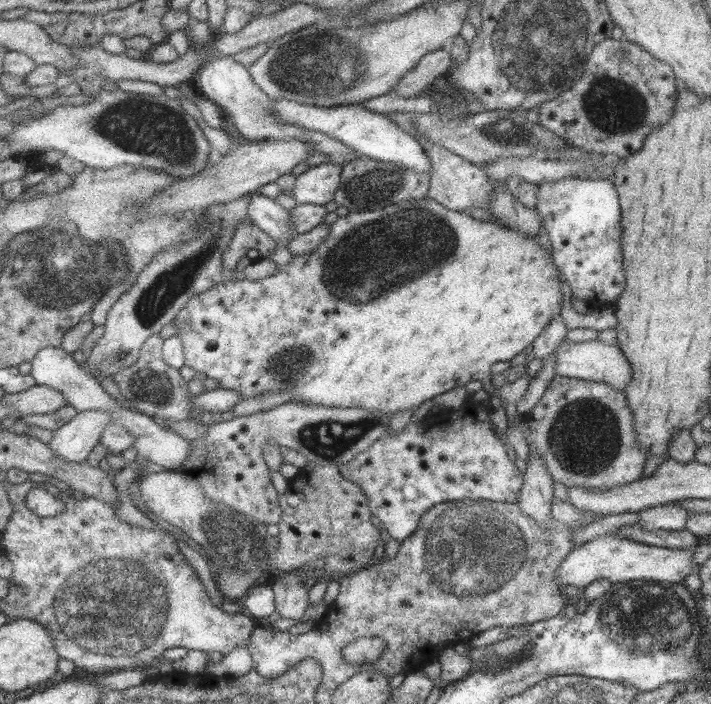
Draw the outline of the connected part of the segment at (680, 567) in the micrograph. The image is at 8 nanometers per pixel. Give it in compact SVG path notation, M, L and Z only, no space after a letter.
M601 535L584 543L584 546L574 547L561 562L555 577L560 587L576 586L580 591L599 578L607 578L611 583L644 579L671 582L674 585L692 574L694 550L694 547L650 546L636 540L620 539L615 535Z

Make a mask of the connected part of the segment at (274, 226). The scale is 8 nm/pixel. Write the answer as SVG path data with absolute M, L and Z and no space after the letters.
M262 194L249 195L248 214L250 222L261 228L277 243L287 244L291 241L291 214L276 200Z

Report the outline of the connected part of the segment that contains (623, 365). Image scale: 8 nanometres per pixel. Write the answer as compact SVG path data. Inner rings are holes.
M598 339L581 343L566 343L563 340L563 344L553 354L556 355L556 375L606 383L616 391L622 391L622 393L630 385L630 380L633 377L633 368L630 361L624 356L619 347L604 344Z

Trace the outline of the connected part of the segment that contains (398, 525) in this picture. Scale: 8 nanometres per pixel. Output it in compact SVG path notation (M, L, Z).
M466 403L458 410L432 413L419 423L409 423L402 431L391 433L385 430L374 444L356 455L345 465L340 464L340 472L352 482L361 486L369 500L371 513L377 516L388 530L390 537L401 543L418 529L421 516L432 506L441 502L471 499L511 502L518 500L525 475L508 457L504 442L492 429L489 418L490 408L486 405Z

